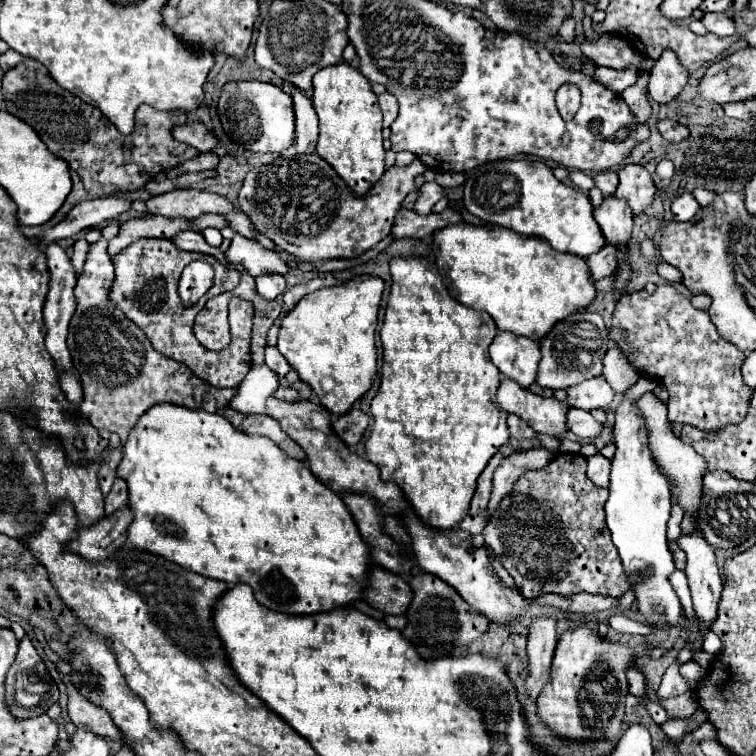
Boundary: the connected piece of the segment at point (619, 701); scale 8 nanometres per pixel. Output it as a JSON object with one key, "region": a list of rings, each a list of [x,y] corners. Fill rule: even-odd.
{"region":[[[587,626],[565,630],[559,636],[553,654],[551,682],[543,686],[537,698],[539,716],[545,728],[551,728],[565,740],[617,736],[621,732],[623,704],[629,692],[629,668],[637,668],[635,652],[631,648],[595,634]]]}

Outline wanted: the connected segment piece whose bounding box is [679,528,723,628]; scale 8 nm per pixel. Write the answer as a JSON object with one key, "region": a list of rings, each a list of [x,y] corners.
{"region":[[[695,528],[691,536],[681,536],[679,544],[687,554],[685,574],[689,578],[695,616],[705,628],[711,628],[717,618],[717,604],[723,590],[720,572],[715,564],[715,550],[707,544],[707,540],[703,540],[699,528]]]}

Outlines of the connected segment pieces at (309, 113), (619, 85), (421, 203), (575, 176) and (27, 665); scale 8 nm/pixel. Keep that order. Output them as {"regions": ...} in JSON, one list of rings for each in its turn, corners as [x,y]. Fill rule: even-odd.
{"regions":[[[[291,88],[291,98],[295,104],[295,150],[297,154],[313,154],[317,142],[317,116],[309,96],[303,96],[297,88]]],[[[629,64],[625,72],[617,72],[617,70],[603,68],[603,66],[601,66],[601,68],[595,70],[595,78],[597,78],[603,86],[607,86],[607,88],[611,88],[613,92],[621,94],[625,88],[629,88],[629,86],[633,86],[633,84],[637,82],[637,78],[639,78],[639,68],[637,68],[635,64]]],[[[437,182],[423,184],[423,188],[419,190],[419,198],[415,202],[415,212],[417,214],[429,214],[433,204],[439,202],[441,198],[445,198],[445,190]]],[[[569,170],[569,180],[579,188],[579,190],[583,190],[583,192],[587,192],[587,190],[591,190],[595,184],[593,184],[593,180],[591,180],[591,176],[587,176],[587,174],[583,174],[583,172],[575,172],[575,170]]],[[[25,636],[19,642],[17,658],[5,678],[5,704],[7,704],[9,712],[19,720],[41,716],[41,714],[45,714],[47,706],[57,702],[57,698],[59,698],[59,690],[55,688],[43,660],[39,658],[31,640]],[[15,692],[25,692],[25,694],[37,696],[39,704],[33,708],[23,708],[17,704]]]]}

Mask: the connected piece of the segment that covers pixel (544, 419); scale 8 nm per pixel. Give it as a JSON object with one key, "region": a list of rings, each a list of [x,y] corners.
{"region":[[[507,378],[501,380],[497,392],[497,404],[507,412],[527,420],[531,428],[535,428],[535,432],[561,438],[569,430],[567,412],[571,410],[571,406],[567,402],[537,396],[531,390],[521,388],[513,380]]]}

